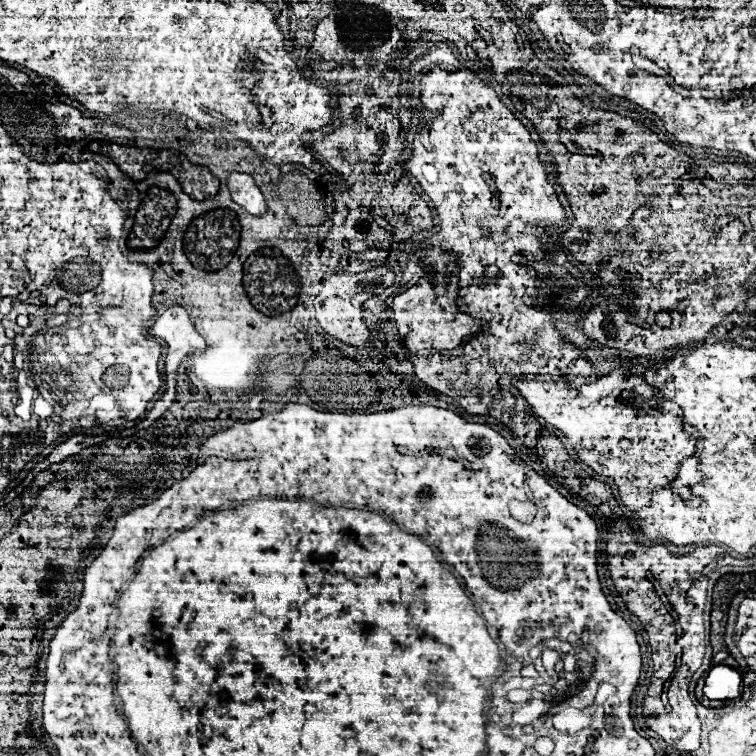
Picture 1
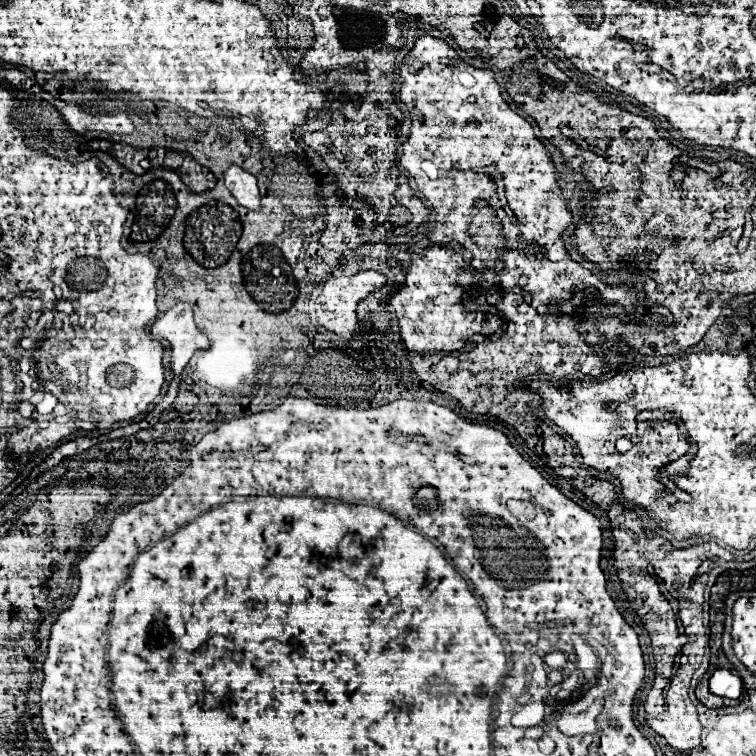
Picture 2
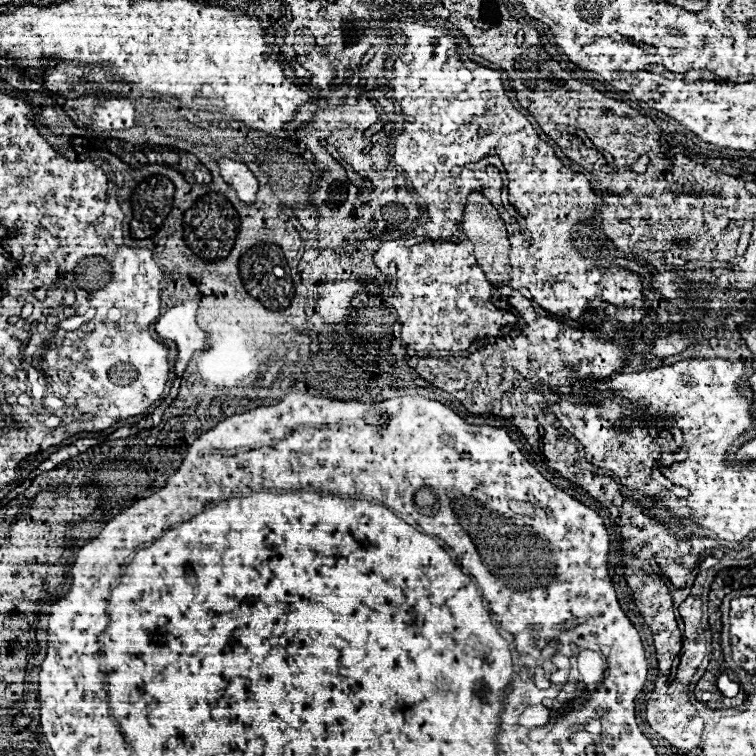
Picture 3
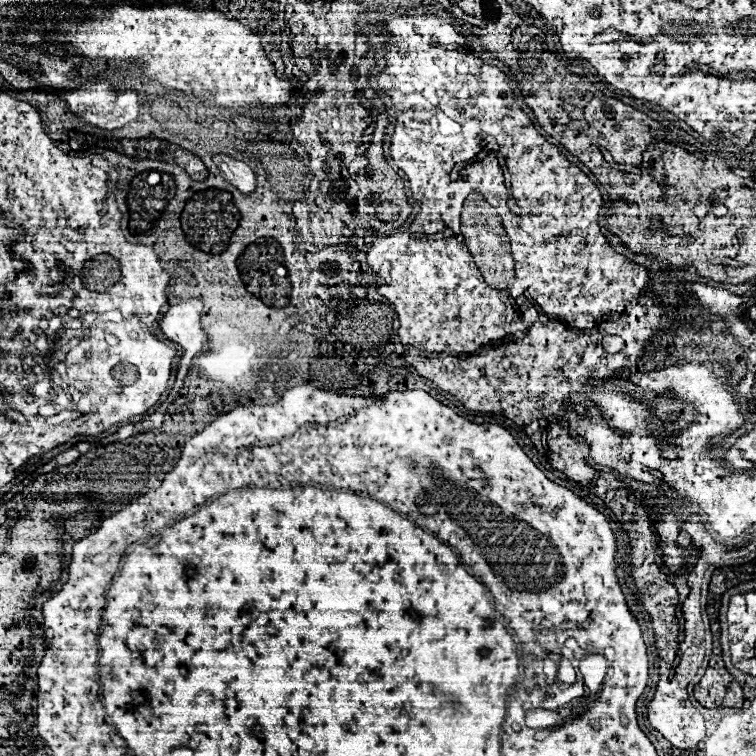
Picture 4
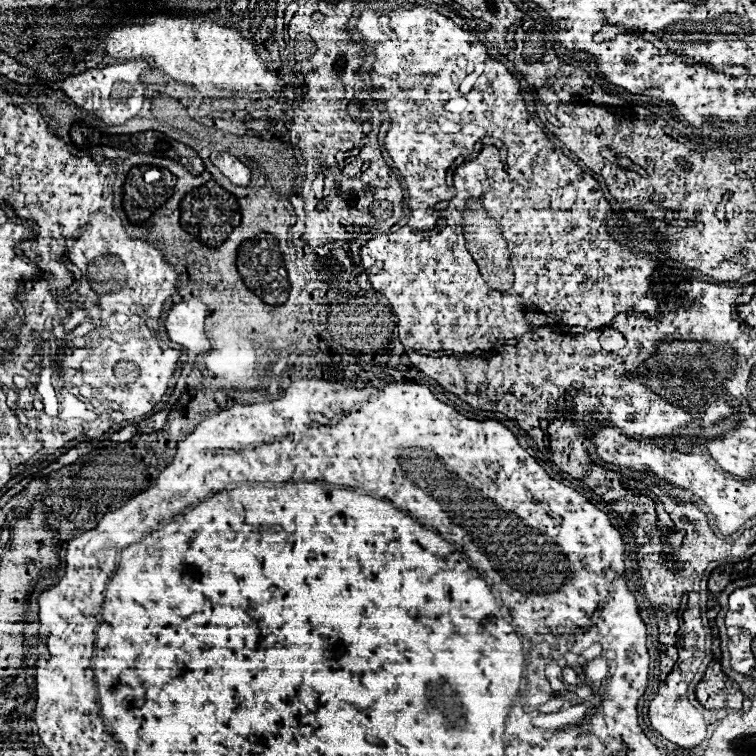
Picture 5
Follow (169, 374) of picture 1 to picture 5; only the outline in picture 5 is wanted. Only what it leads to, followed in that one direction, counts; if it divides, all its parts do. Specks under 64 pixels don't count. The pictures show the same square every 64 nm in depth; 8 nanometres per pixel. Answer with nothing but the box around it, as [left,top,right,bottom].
[164,298,210,358]

